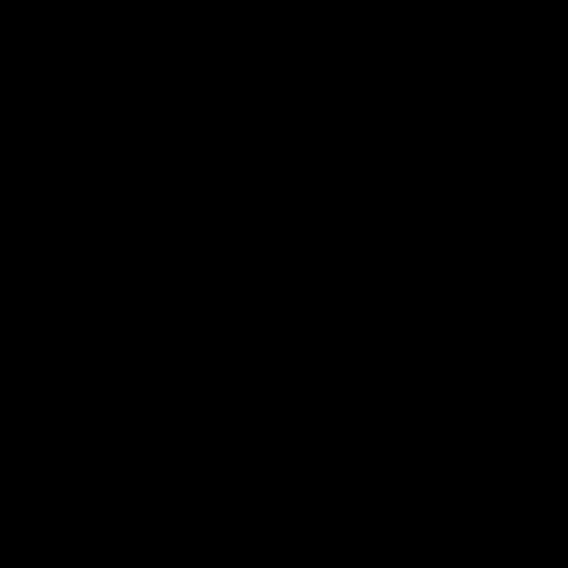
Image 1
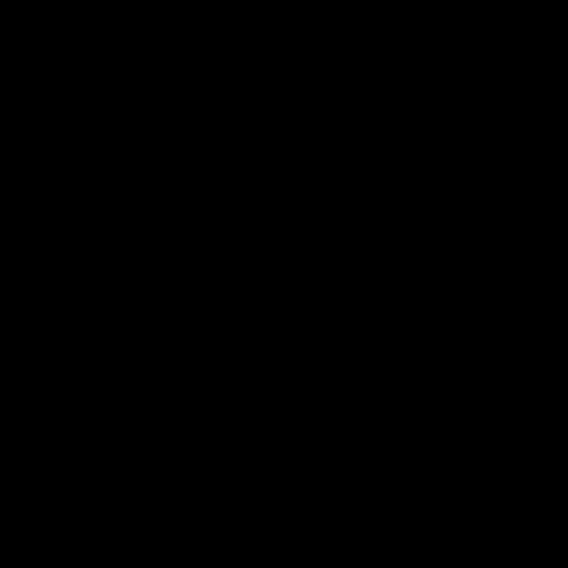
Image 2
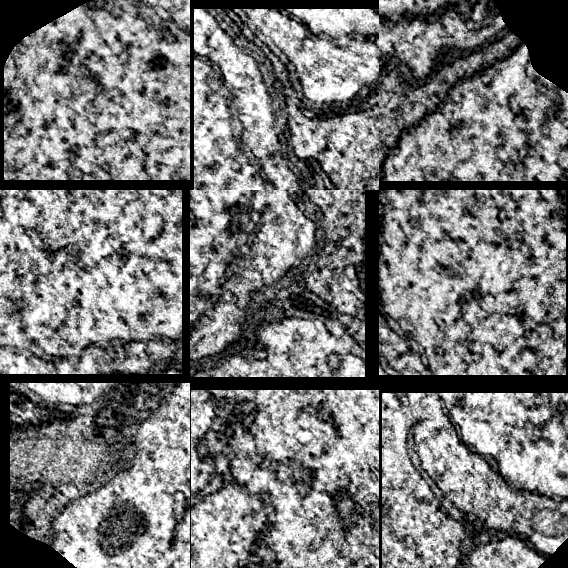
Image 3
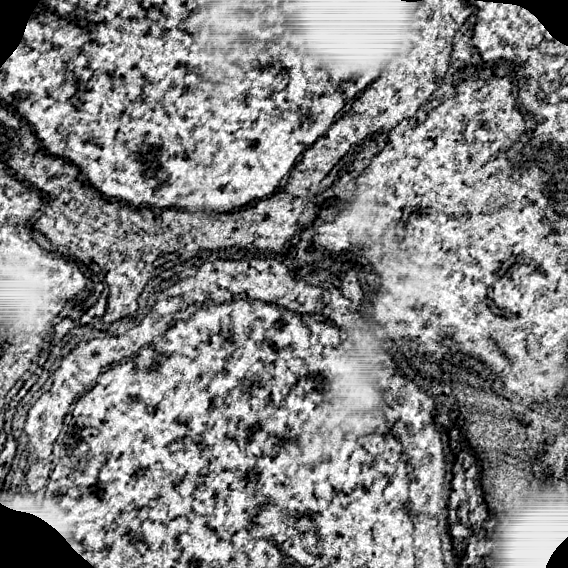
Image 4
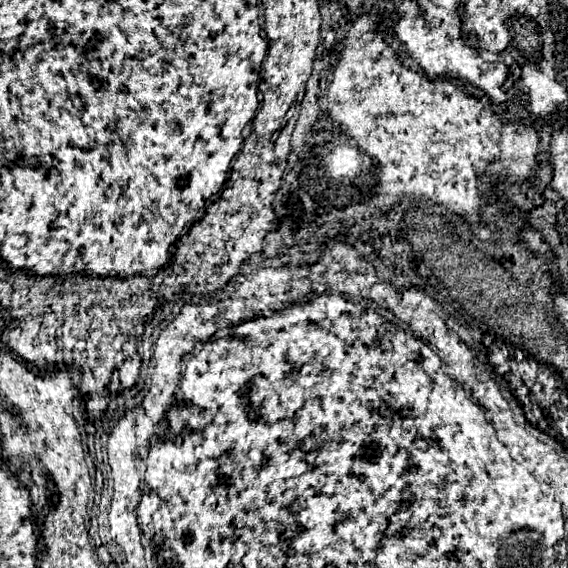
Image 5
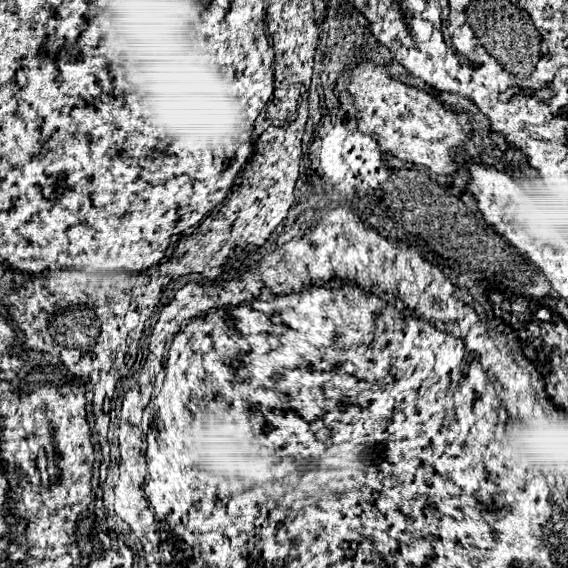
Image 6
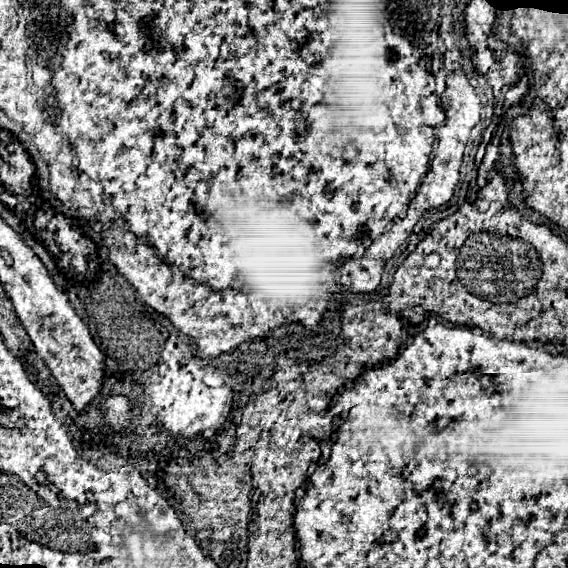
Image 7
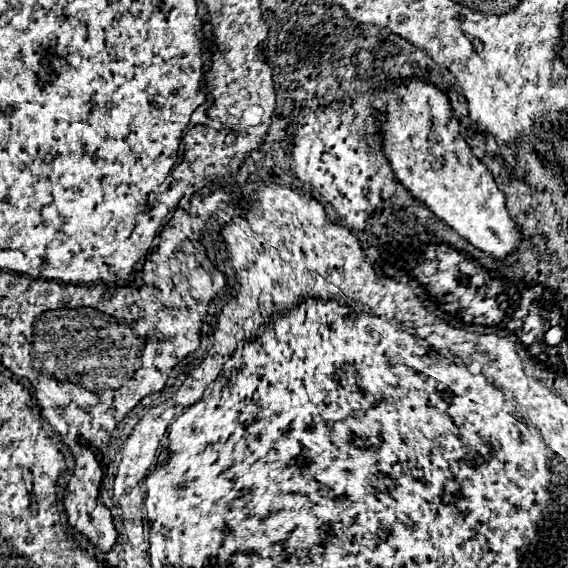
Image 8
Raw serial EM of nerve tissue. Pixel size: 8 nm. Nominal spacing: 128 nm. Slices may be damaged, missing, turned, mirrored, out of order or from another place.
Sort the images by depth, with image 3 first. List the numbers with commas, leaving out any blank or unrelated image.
3, 4, 5, 6, 7, 8

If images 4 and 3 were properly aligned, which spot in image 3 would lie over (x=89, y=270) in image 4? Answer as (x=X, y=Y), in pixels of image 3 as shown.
(x=345, y=106)

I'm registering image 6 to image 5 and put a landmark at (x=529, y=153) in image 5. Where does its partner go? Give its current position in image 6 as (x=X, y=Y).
(x=526, y=151)

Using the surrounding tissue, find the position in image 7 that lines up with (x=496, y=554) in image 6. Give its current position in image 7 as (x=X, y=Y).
(x=101, y=13)

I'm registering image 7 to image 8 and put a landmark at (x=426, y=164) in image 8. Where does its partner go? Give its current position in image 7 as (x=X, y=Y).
(x=108, y=385)

